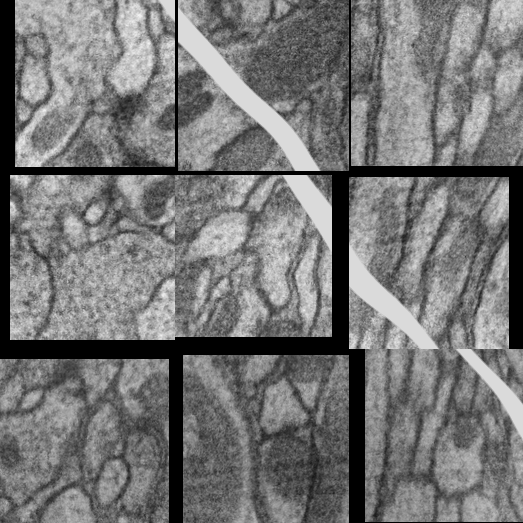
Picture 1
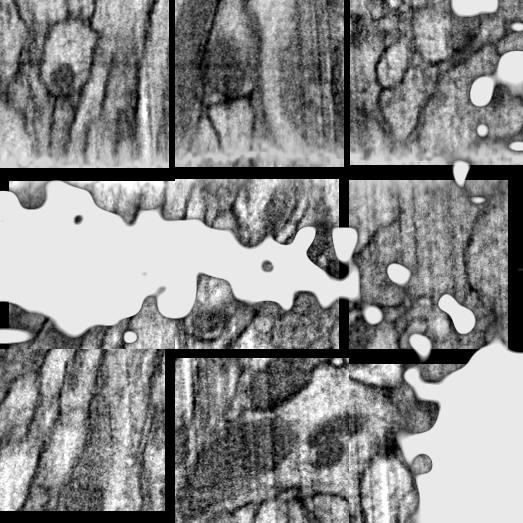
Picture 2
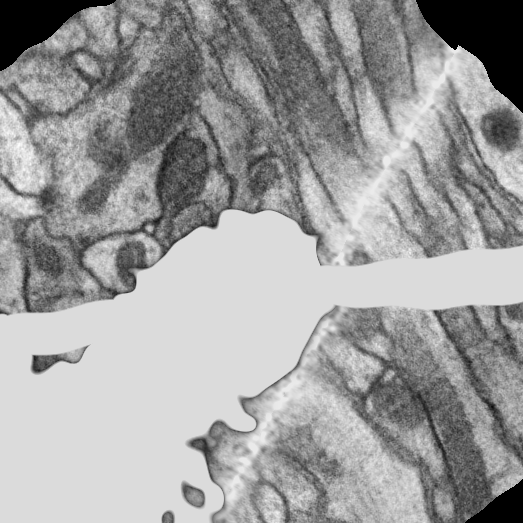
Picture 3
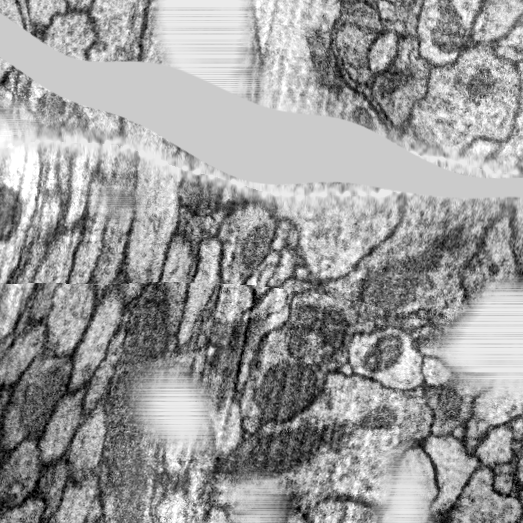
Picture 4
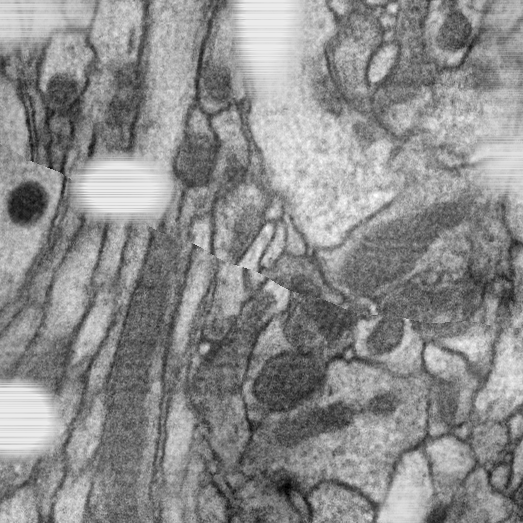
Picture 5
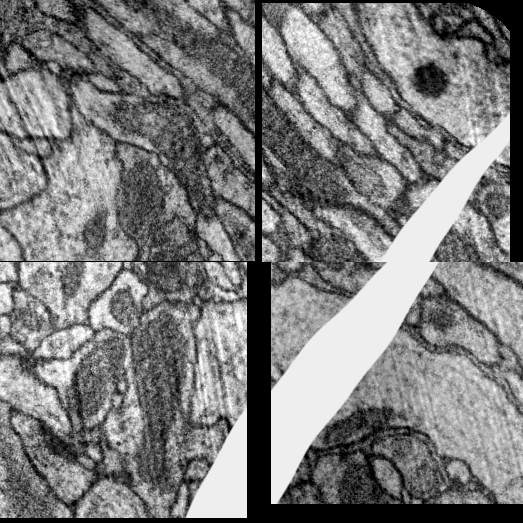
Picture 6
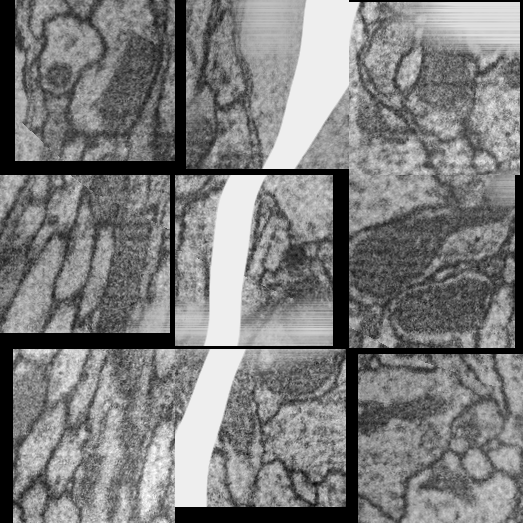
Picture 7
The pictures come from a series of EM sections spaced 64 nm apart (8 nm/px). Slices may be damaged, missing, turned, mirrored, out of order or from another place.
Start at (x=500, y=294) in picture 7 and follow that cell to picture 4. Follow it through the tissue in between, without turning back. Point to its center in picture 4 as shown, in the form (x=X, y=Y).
(x=502, y=404)

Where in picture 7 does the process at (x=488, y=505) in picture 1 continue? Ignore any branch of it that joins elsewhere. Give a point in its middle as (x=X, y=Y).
(x=48, y=4)

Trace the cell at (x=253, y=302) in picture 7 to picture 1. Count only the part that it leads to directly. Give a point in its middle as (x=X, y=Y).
(x=233, y=327)

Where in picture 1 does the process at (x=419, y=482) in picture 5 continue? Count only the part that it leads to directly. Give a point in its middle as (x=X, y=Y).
(x=129, y=75)

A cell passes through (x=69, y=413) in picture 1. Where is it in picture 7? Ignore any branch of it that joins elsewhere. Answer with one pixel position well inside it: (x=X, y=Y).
(x=503, y=97)

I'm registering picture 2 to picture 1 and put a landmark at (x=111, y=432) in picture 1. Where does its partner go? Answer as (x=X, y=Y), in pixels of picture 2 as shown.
(x=393, y=113)

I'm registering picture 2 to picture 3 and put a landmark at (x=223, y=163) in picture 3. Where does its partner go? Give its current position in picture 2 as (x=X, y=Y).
(x=242, y=364)

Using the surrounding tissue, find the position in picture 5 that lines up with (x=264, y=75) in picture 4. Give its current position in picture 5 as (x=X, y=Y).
(x=259, y=106)

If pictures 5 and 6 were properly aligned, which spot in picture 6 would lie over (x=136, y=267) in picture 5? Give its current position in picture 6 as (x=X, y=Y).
(x=304, y=130)

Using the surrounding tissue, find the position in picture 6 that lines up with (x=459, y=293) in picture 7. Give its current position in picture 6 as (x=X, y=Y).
(x=97, y=399)

